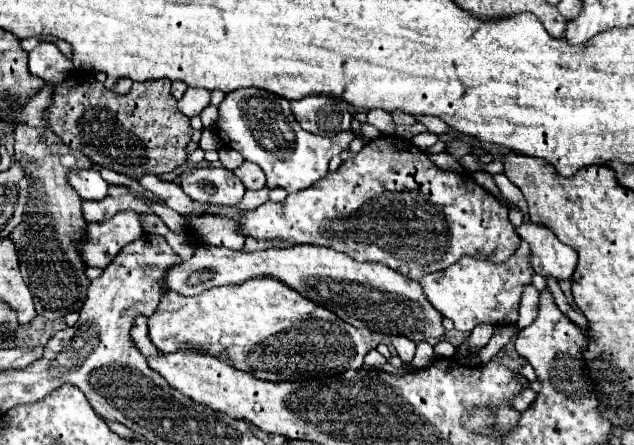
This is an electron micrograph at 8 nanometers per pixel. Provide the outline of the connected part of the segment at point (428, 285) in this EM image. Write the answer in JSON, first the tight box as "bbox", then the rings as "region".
{"bbox":[420,241,532,333],"region":[[[520,241],[518,251],[504,263],[492,263],[488,259],[462,257],[458,263],[450,265],[444,271],[424,275],[420,279],[422,291],[432,303],[432,307],[442,315],[454,321],[454,329],[470,333],[480,323],[492,325],[512,325],[518,321],[518,303],[524,291],[524,285],[532,283],[532,265],[528,263],[528,243]]]}

